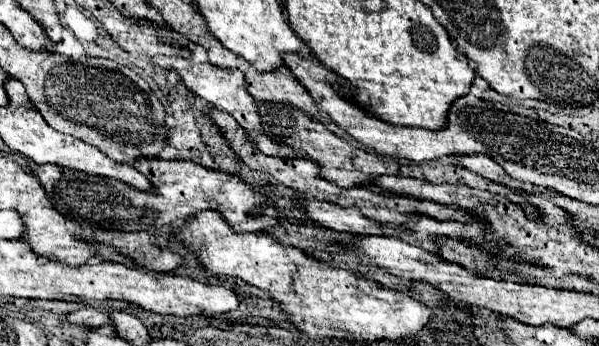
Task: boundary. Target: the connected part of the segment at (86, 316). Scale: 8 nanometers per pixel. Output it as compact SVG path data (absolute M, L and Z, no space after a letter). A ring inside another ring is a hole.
M87 307L87 309L79 309L79 311L69 313L67 321L73 325L83 325L83 327L101 327L101 325L109 325L111 319L107 313Z

